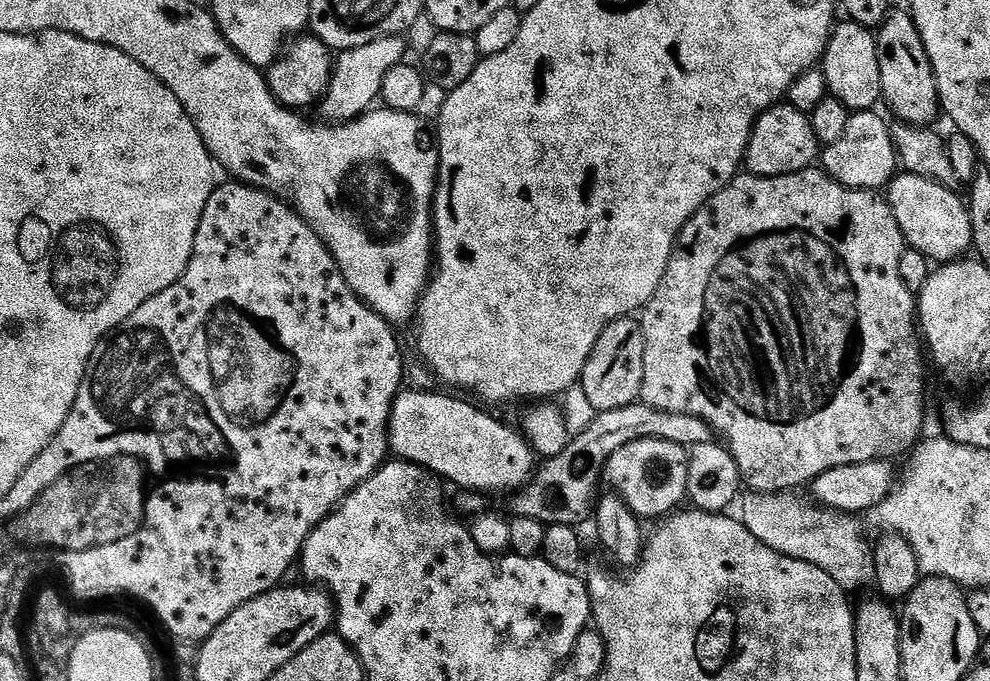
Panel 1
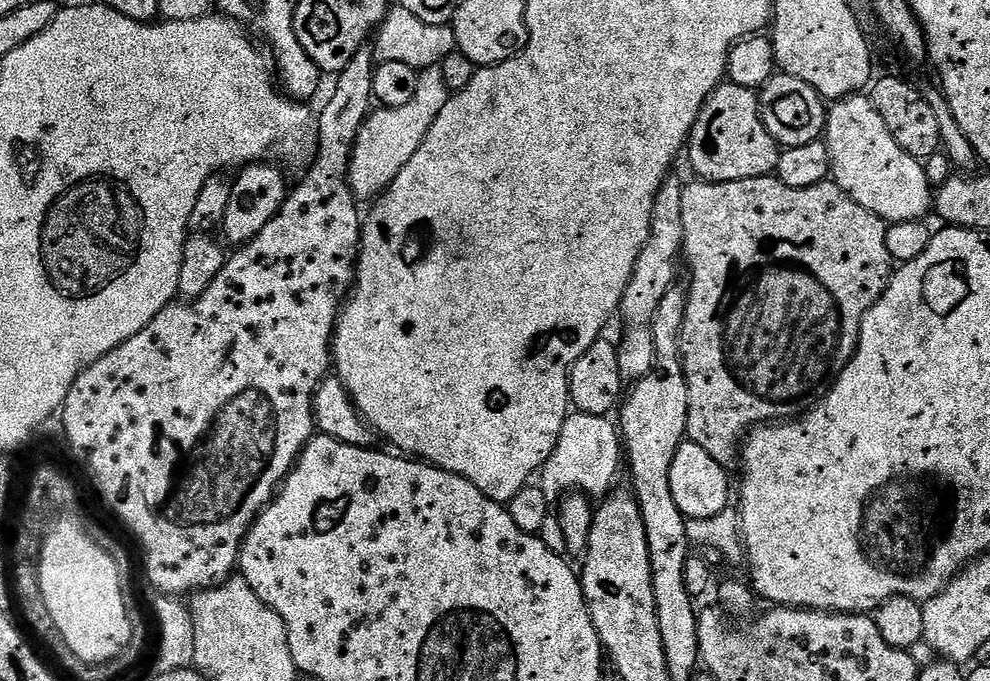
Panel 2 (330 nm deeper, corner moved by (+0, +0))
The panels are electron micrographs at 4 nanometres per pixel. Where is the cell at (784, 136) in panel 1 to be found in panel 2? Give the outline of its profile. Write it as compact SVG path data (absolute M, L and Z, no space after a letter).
M725 82L714 89L710 98L706 98L706 102L702 106L702 110L692 127L692 132L688 136L686 160L688 156L693 170L700 175L697 177L701 181L721 184L722 182L738 182L746 178L773 175L780 161L781 151L781 145L777 144L773 136L766 130L760 117L759 95L746 86Z

